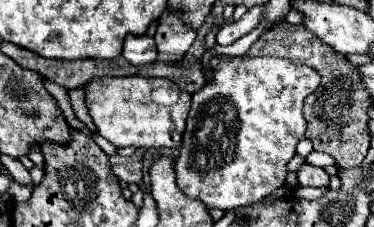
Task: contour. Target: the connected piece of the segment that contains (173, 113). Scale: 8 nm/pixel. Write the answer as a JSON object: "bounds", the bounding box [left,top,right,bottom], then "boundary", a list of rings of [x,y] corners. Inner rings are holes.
{"bounds":[83,77,191,147],"boundary":[[[95,77],[83,85],[89,115],[103,135],[115,147],[179,147],[185,131],[185,119],[191,95],[181,91],[169,79],[151,77]]]}

